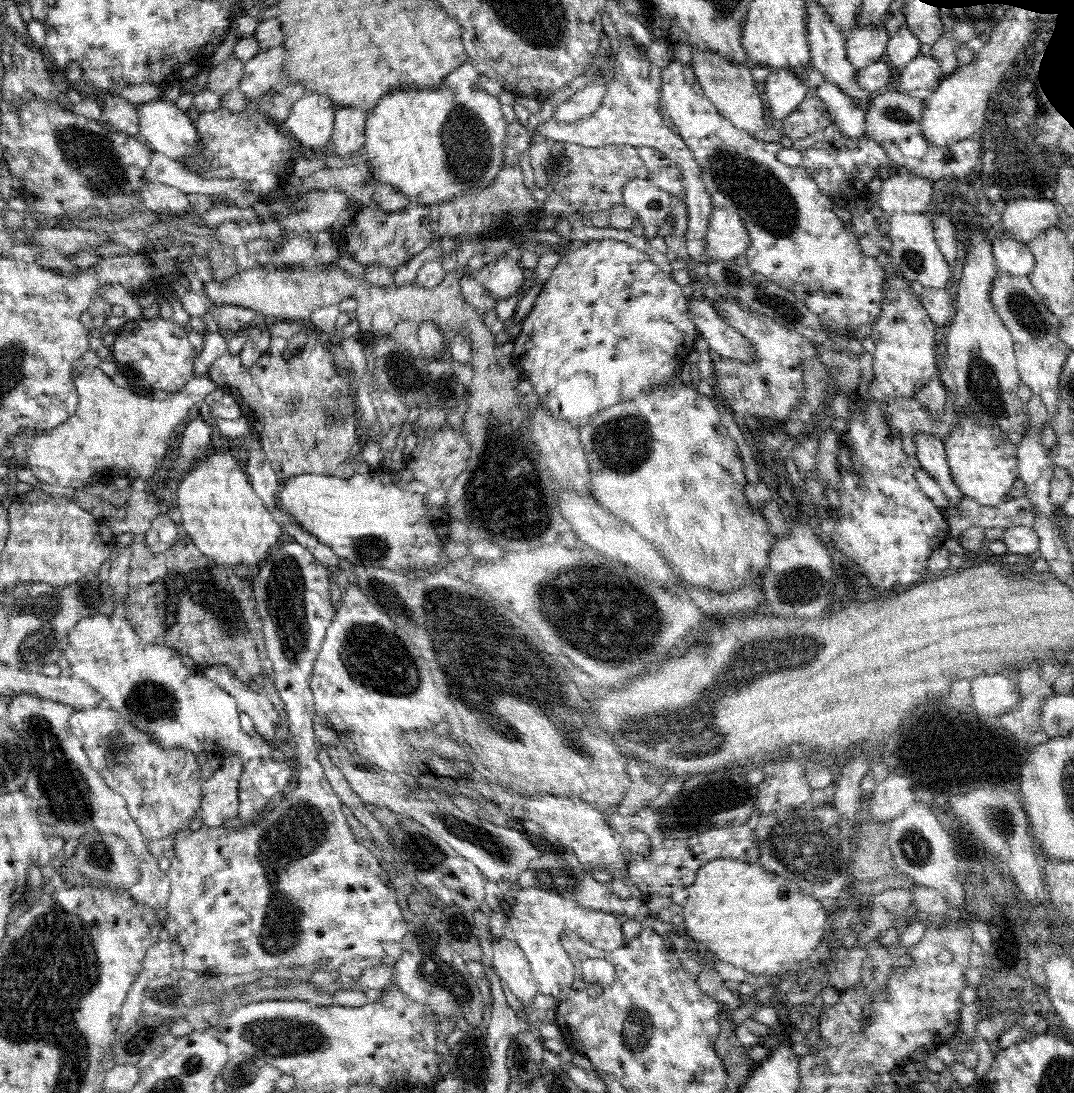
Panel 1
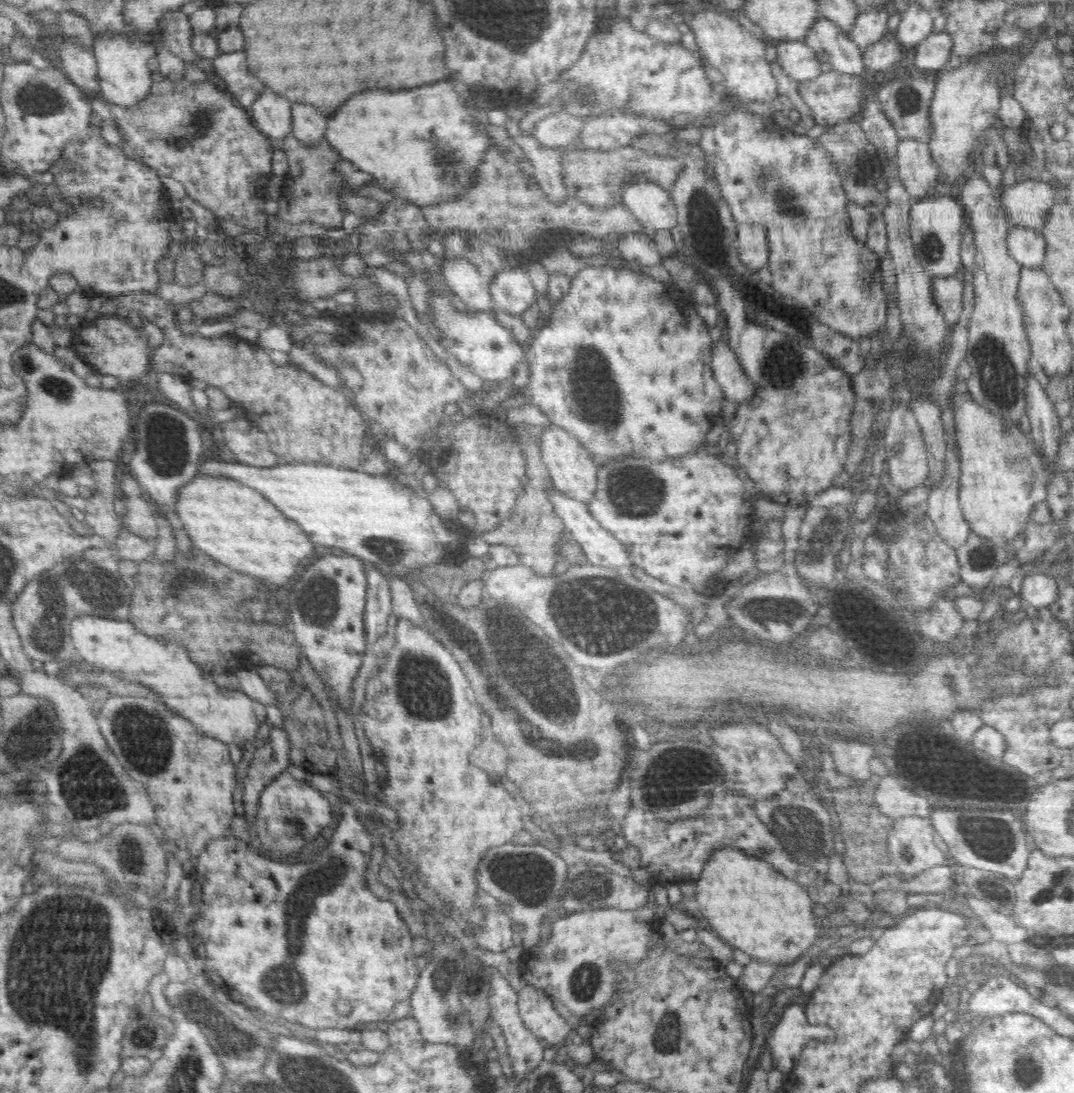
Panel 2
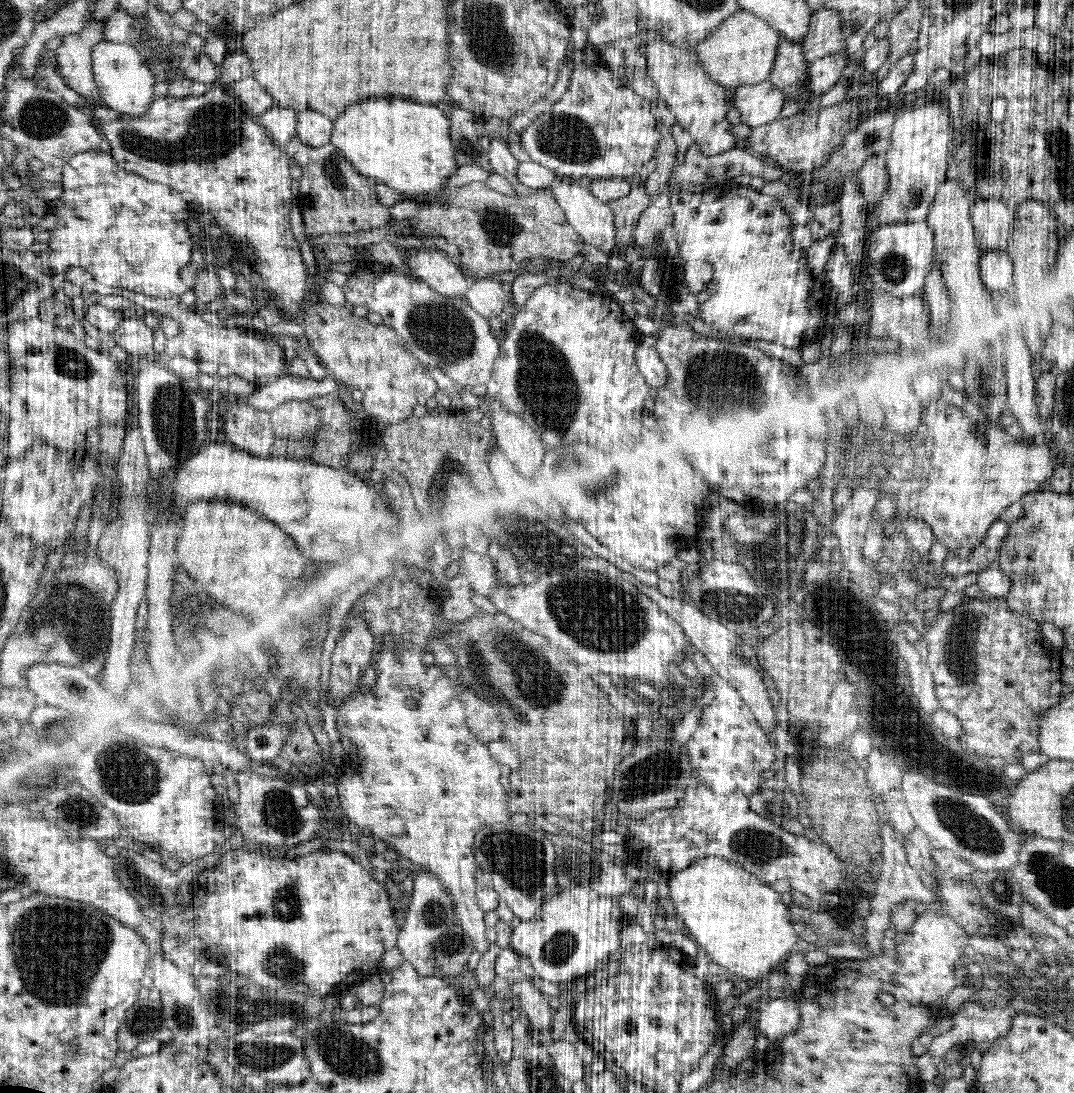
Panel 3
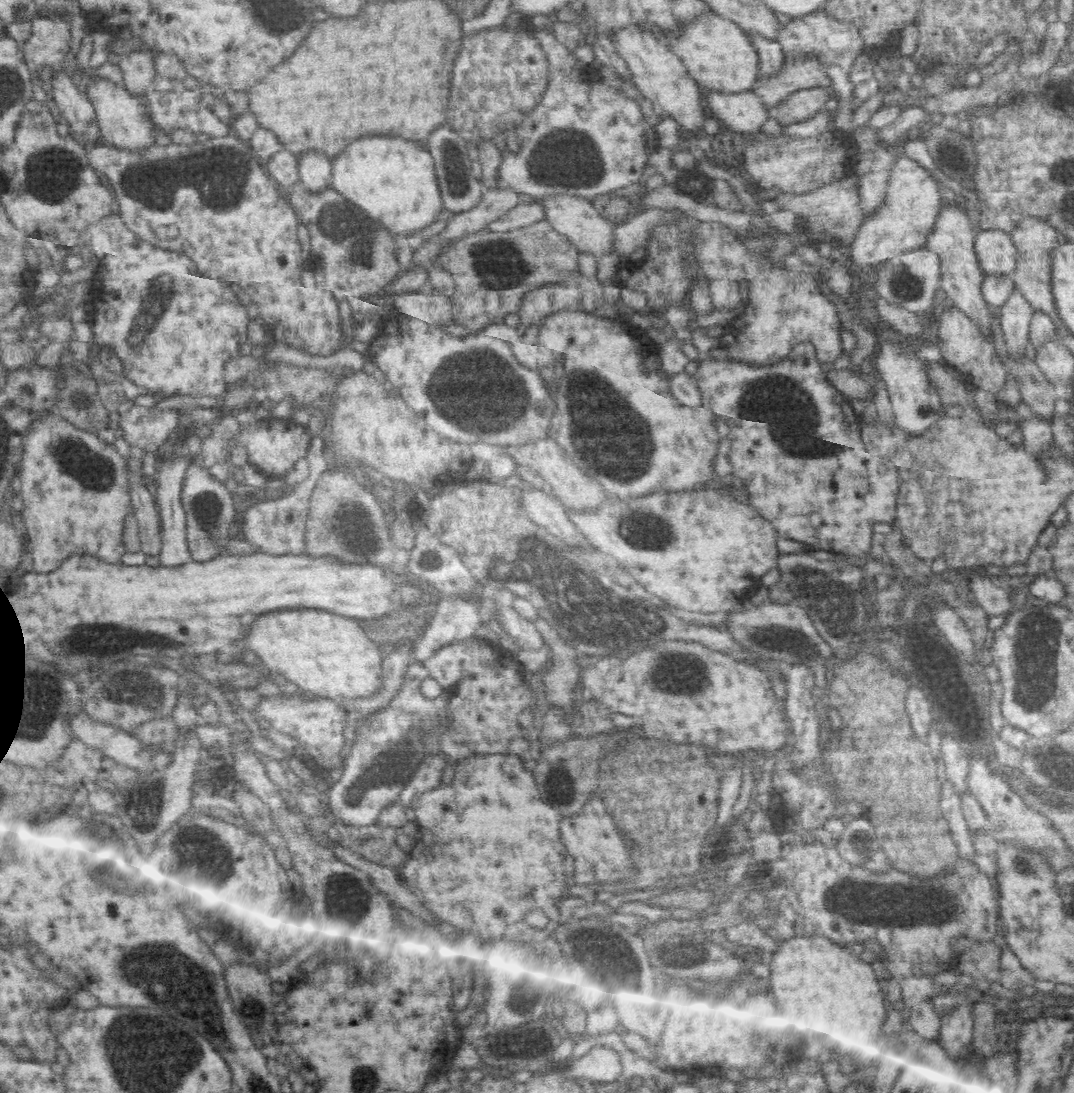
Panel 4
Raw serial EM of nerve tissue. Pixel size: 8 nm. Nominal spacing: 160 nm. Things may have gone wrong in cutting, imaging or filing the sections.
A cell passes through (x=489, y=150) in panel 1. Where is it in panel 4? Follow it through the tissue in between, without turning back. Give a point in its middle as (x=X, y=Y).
(x=395, y=180)

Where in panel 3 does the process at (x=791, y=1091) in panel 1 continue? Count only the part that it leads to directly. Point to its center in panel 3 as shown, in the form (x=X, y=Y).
(x=779, y=1016)

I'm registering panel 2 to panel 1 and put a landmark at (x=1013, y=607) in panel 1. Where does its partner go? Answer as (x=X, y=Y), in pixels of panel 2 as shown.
(x=1035, y=665)

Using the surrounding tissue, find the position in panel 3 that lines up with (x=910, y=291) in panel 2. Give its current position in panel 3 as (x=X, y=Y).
(x=876, y=311)

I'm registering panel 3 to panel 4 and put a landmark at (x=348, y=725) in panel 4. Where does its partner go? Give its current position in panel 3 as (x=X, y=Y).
(x=282, y=649)

